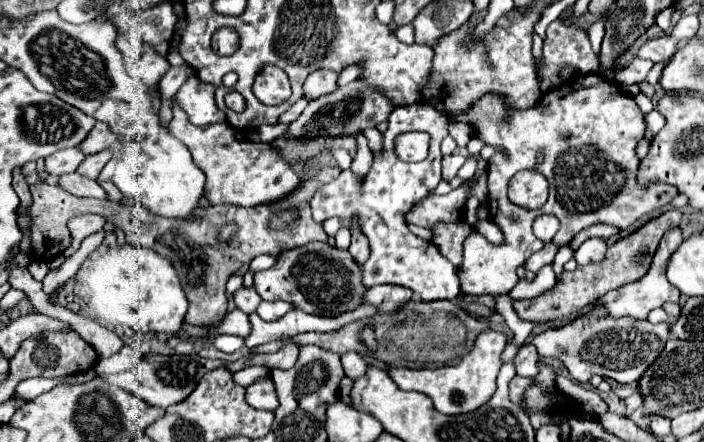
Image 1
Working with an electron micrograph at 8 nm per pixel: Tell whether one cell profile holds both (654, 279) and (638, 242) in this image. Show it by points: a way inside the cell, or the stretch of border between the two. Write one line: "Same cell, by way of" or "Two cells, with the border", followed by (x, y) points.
Two cells, with the border (626, 284), (635, 283), (635, 281), (642, 279), (646, 275), (646, 272), (651, 268), (651, 263), (659, 248), (659, 243), (665, 234)

